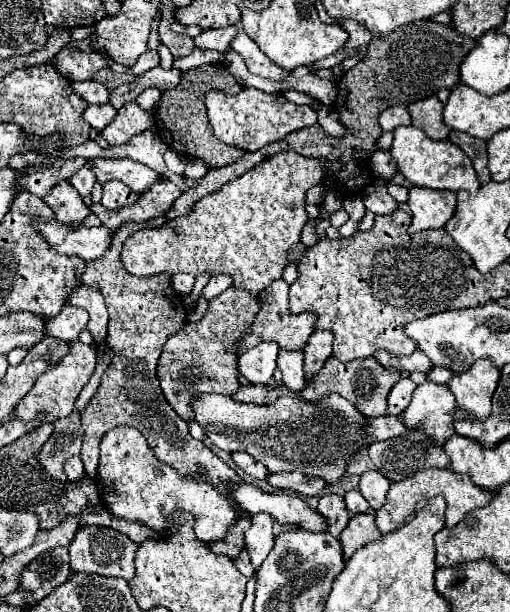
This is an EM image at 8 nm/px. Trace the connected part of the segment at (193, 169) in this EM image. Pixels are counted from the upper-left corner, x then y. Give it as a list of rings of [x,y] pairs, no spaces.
[[[190,159],[186,169],[182,171],[182,177],[184,179],[200,179],[208,173],[208,165],[204,165],[204,161],[198,161],[198,159]]]

